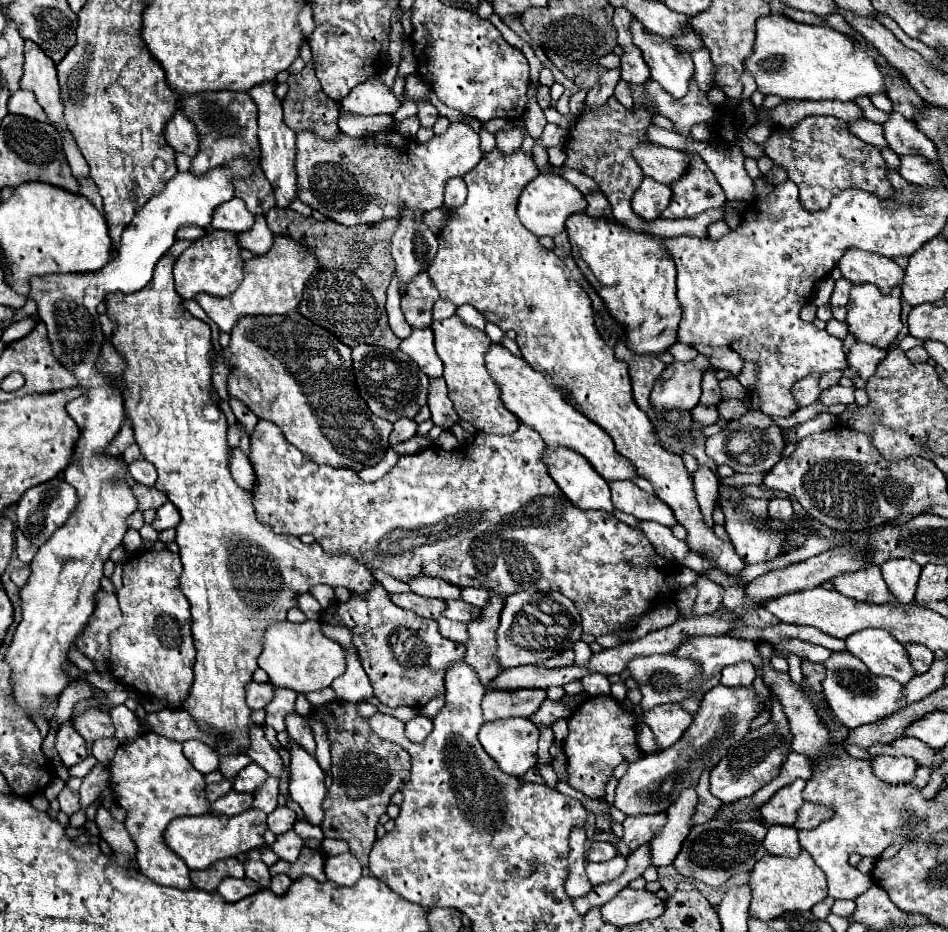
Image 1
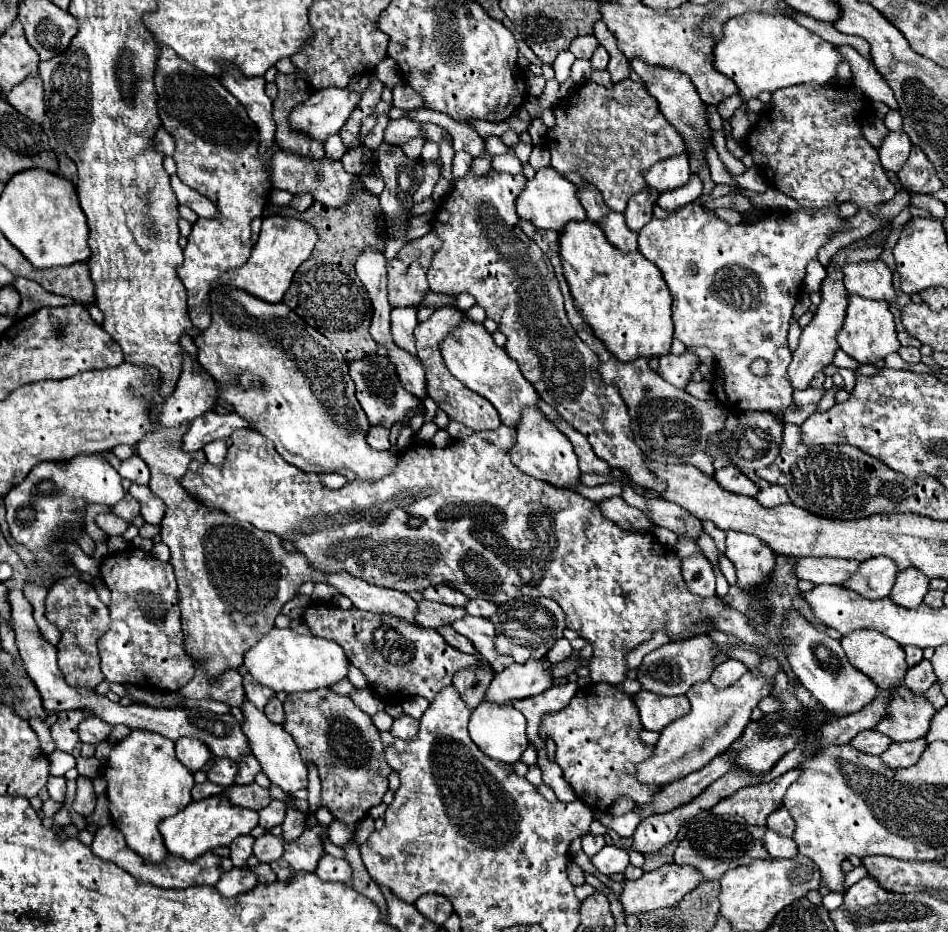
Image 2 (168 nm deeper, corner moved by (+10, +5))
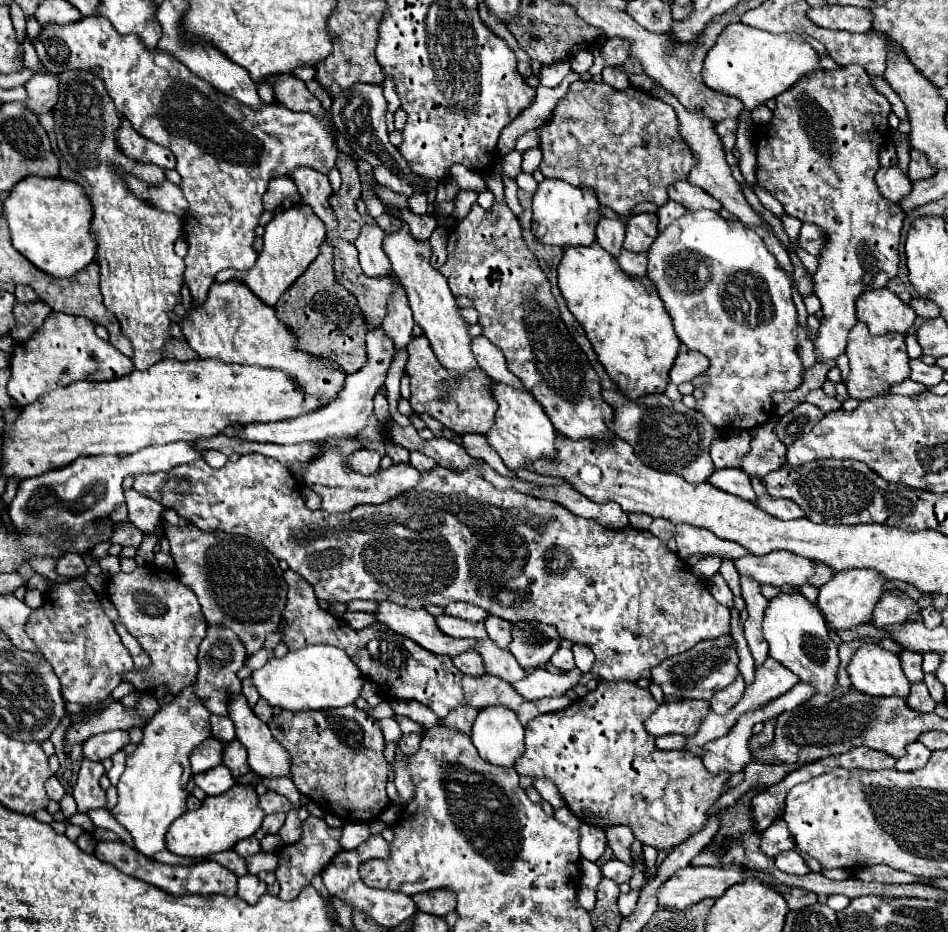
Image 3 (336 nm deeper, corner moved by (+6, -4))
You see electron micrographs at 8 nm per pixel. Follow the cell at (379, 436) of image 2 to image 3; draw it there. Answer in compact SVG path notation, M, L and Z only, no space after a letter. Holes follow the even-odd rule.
M357 450L355 454L349 456L349 464L363 472L363 474L371 474L371 472L377 472L379 470L379 464L381 464L381 454L377 450Z

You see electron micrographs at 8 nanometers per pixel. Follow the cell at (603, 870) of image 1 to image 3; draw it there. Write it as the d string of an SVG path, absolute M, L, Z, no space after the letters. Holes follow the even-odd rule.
M611 858L609 862L605 862L605 864L601 866L601 872L603 872L603 876L605 876L605 878L615 880L617 884L629 882L629 880L631 880L631 876L633 876L633 868L631 868L629 864L625 864L625 862L621 862L621 860L617 860L617 858Z

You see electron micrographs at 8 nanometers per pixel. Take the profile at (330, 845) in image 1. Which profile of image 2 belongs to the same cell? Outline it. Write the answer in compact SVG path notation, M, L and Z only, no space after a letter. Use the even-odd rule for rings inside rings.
M337 819L329 825L329 839L339 847L343 847L347 841L351 841L351 835L353 835L351 827L347 827L345 823L339 823Z

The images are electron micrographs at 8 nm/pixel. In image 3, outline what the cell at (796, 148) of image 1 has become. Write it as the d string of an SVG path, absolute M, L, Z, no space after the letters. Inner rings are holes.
M851 64L833 72L819 70L807 80L799 80L795 88L779 94L771 122L755 126L753 134L757 152L757 184L775 196L785 212L801 222L813 222L827 228L831 240L827 240L827 252L819 256L819 268L813 276L815 296L823 304L823 318L817 332L815 358L827 362L845 354L849 330L855 326L855 300L861 292L883 288L899 270L899 232L903 226L905 212L899 204L883 198L875 184L875 172L879 170L879 148L890 140L887 116L891 106L883 94L879 94L863 68Z

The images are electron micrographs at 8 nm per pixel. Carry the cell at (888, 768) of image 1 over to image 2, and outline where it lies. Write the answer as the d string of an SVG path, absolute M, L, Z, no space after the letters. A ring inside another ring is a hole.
M915 739L915 741L905 741L905 743L893 743L883 755L881 759L891 767L911 767L915 761L919 761L923 749L927 747L925 739Z

